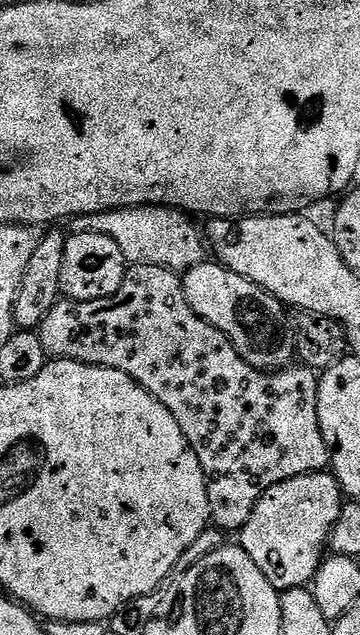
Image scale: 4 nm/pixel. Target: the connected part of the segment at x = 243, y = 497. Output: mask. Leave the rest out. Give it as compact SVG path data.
M129 264L124 271L122 287L118 287L118 291L114 291L114 295L93 301L57 300L56 306L42 319L38 336L49 358L81 361L87 365L101 365L107 369L122 371L126 375L130 375L130 379L134 379L145 391L154 395L154 399L158 399L158 403L162 403L162 407L166 407L166 411L170 411L170 415L174 415L174 419L178 419L178 427L182 427L182 435L186 435L194 455L198 455L198 463L202 463L202 471L208 484L211 524L221 531L243 529L244 524L250 519L250 515L254 511L256 501L270 487L274 487L286 479L294 479L298 475L318 473L329 468L326 439L322 439L322 431L318 423L318 387L320 382L317 374L307 367L299 367L300 369L289 367L275 371L250 367L250 363L246 363L246 359L242 359L242 355L238 355L234 343L230 343L230 339L226 339L226 335L222 335L222 331L218 331L210 323L203 321L188 306L184 294L184 282L171 269L163 269L153 265Z

